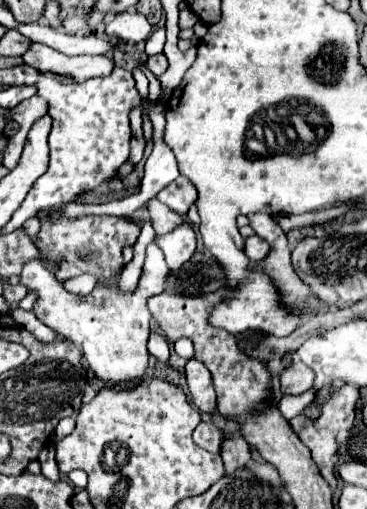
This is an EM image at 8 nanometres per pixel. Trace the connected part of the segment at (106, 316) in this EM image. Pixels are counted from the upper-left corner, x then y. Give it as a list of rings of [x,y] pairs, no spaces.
[[[152,242],[146,249],[138,286],[130,294],[122,294],[118,284],[98,284],[88,296],[72,294],[40,262],[28,262],[20,278],[26,288],[38,290],[34,314],[40,318],[40,322],[50,326],[66,340],[80,344],[96,378],[110,386],[126,386],[134,380],[144,380],[148,372],[150,356],[146,342],[150,336],[150,312],[146,308],[146,300],[154,294],[164,292],[164,278],[168,276],[168,272],[170,270],[164,262],[164,252],[156,242]]]

